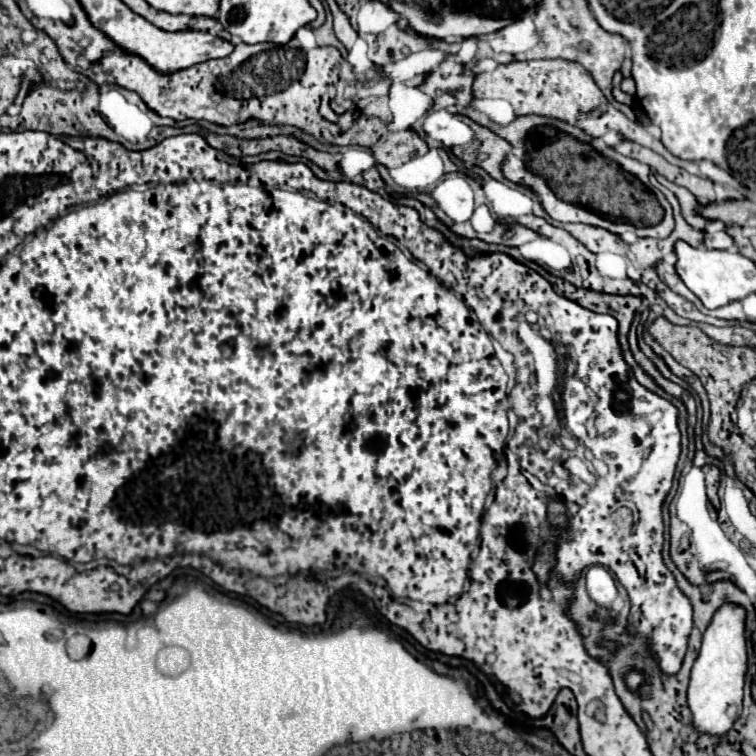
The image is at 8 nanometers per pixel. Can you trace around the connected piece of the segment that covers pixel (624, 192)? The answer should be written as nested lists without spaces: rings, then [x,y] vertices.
[[[553,126],[533,128],[527,134],[525,144],[529,148],[529,170],[541,174],[561,200],[585,206],[587,210],[615,222],[631,222],[637,228],[661,222],[665,210],[657,202],[655,194],[651,194],[639,178],[625,172],[617,162],[599,154],[591,144],[575,140]]]

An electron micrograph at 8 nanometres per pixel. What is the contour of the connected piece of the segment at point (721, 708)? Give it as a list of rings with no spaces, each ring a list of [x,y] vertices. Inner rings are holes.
[[[727,600],[715,610],[703,634],[701,650],[693,664],[691,682],[687,690],[689,708],[693,712],[693,724],[701,732],[721,736],[733,726],[733,722],[741,714],[743,686],[745,686],[745,674],[747,674],[747,660],[749,660],[747,656],[747,616],[749,612],[745,610],[745,606]]]

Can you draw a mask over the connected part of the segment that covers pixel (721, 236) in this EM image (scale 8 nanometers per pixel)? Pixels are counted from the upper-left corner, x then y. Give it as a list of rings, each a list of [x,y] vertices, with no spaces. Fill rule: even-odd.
[[[725,230],[713,232],[713,234],[707,234],[707,236],[705,236],[705,246],[707,246],[707,248],[729,250],[729,248],[733,248],[733,244],[735,244],[735,240],[733,240]]]

